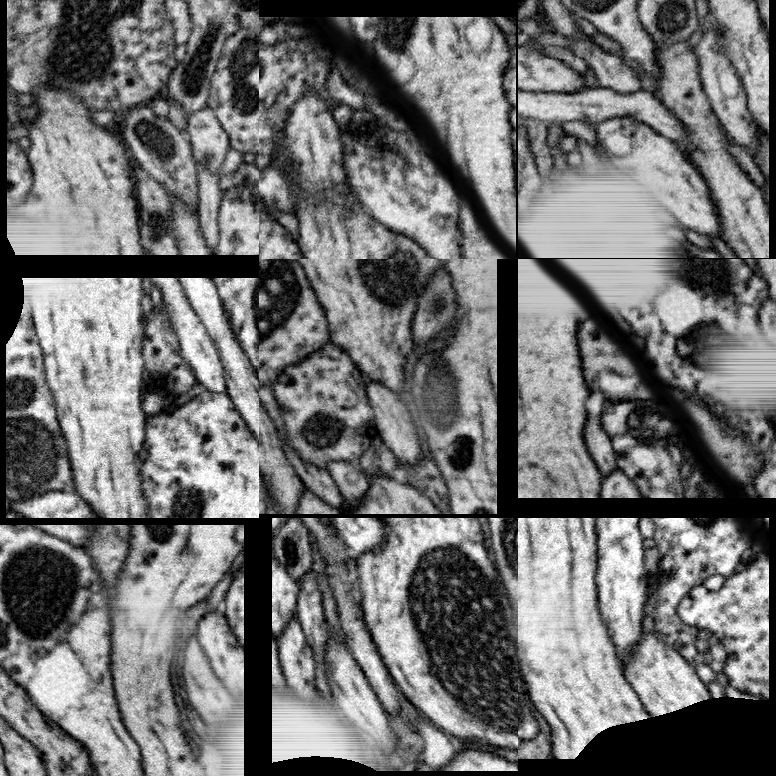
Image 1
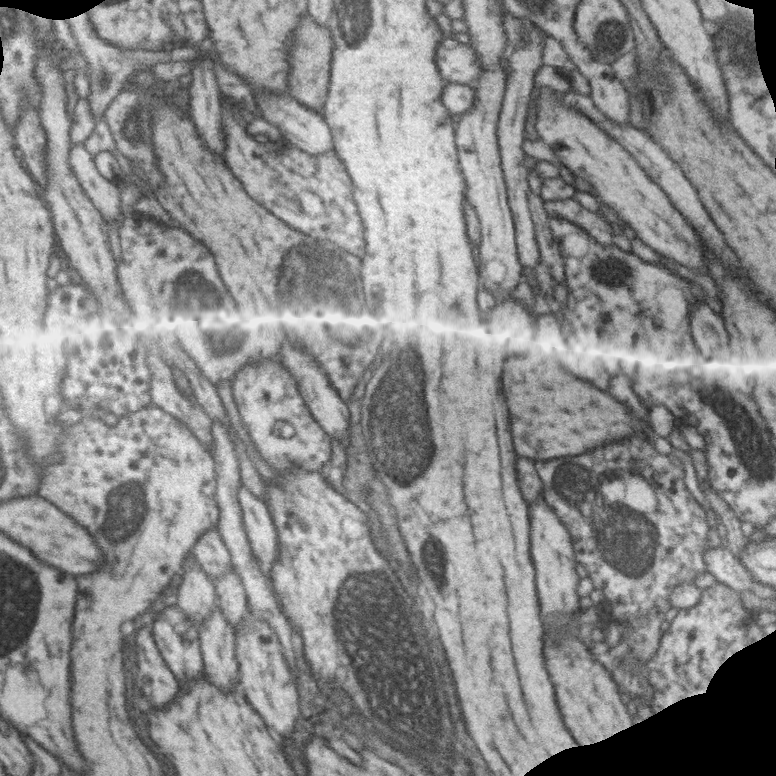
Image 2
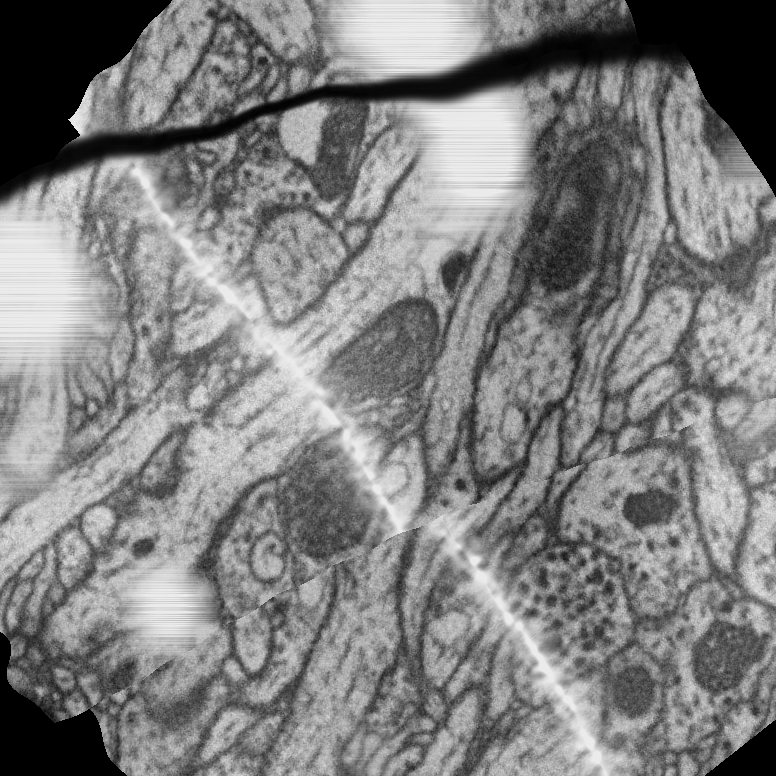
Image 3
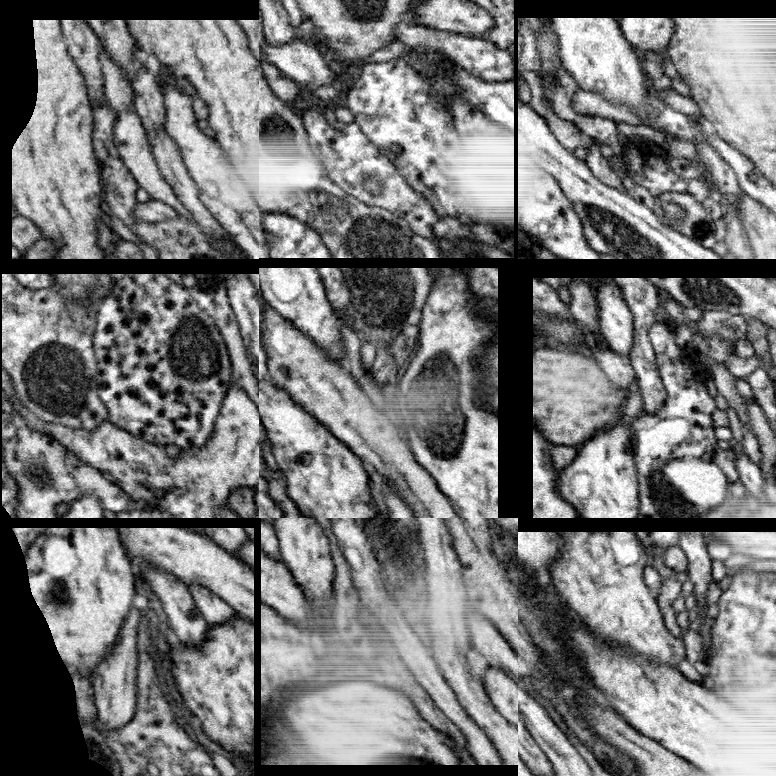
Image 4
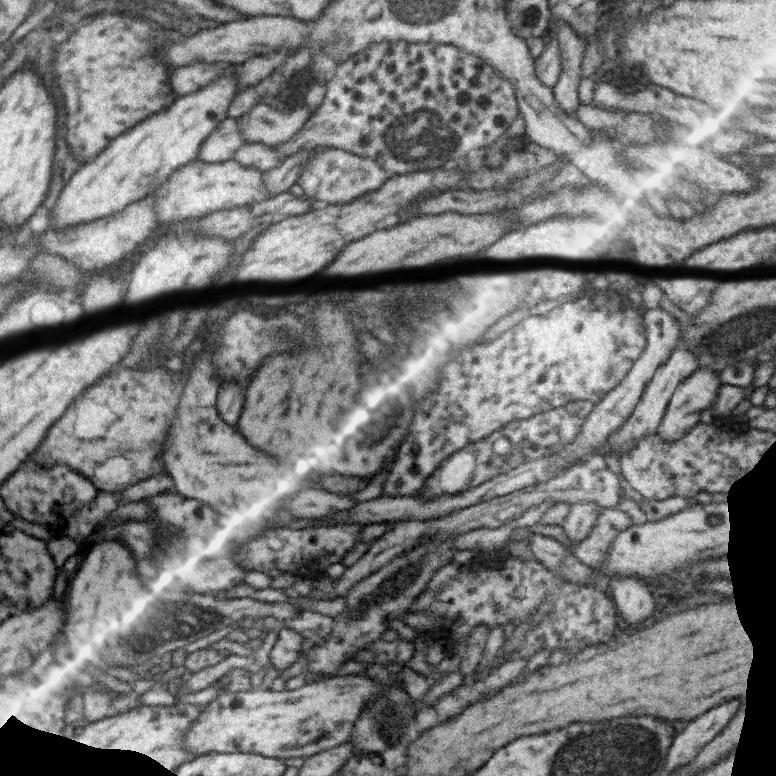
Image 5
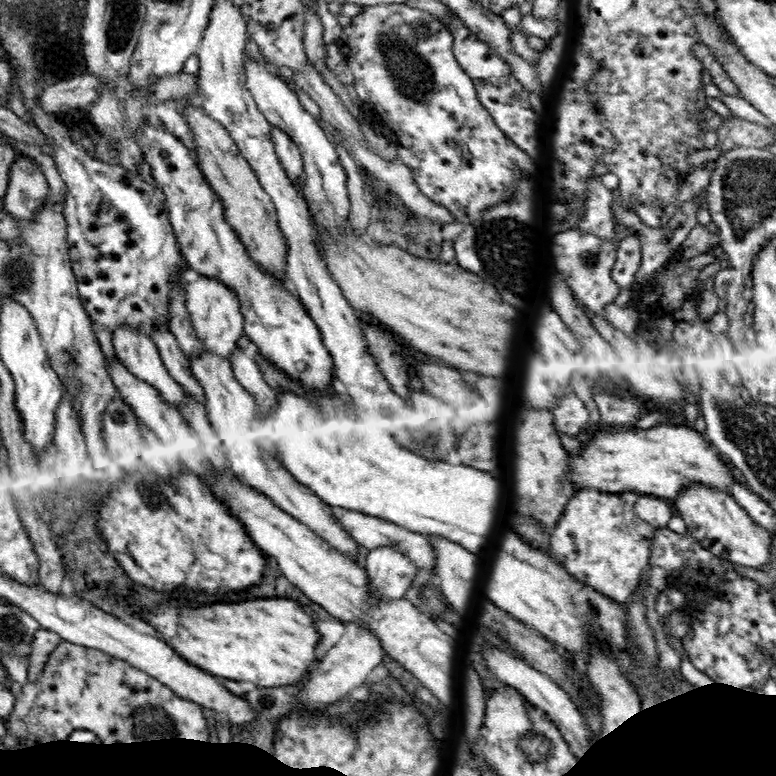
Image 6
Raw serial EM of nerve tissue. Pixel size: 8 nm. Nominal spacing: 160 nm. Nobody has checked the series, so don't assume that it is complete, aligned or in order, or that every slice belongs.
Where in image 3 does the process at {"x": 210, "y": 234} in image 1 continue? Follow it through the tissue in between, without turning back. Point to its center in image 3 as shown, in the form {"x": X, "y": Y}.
{"x": 400, "y": 764}

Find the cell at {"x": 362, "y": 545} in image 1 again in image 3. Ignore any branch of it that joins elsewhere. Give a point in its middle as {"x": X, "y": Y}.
{"x": 544, "y": 453}

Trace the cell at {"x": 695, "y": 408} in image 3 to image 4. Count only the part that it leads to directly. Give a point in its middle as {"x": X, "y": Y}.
{"x": 216, "y": 612}

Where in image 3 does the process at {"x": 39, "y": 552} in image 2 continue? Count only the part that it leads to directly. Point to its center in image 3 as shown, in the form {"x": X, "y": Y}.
{"x": 721, "y": 496}

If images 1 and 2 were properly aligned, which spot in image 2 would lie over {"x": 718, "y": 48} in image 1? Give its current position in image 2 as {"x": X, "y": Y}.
{"x": 657, "y": 56}

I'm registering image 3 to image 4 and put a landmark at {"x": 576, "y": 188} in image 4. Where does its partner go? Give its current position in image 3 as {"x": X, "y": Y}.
{"x": 142, "y": 401}

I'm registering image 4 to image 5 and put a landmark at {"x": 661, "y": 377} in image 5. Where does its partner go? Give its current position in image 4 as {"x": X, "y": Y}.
{"x": 406, "y": 38}

